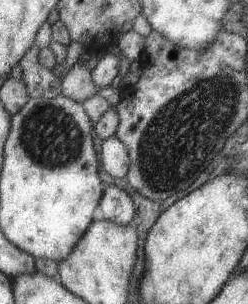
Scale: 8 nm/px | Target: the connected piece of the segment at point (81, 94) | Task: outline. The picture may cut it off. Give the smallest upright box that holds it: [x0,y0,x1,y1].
[60,60,98,103]

